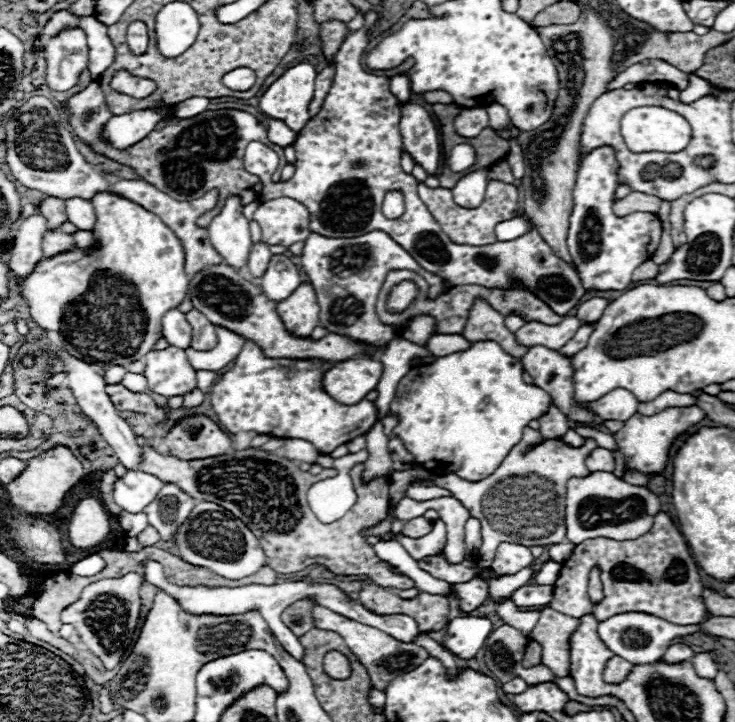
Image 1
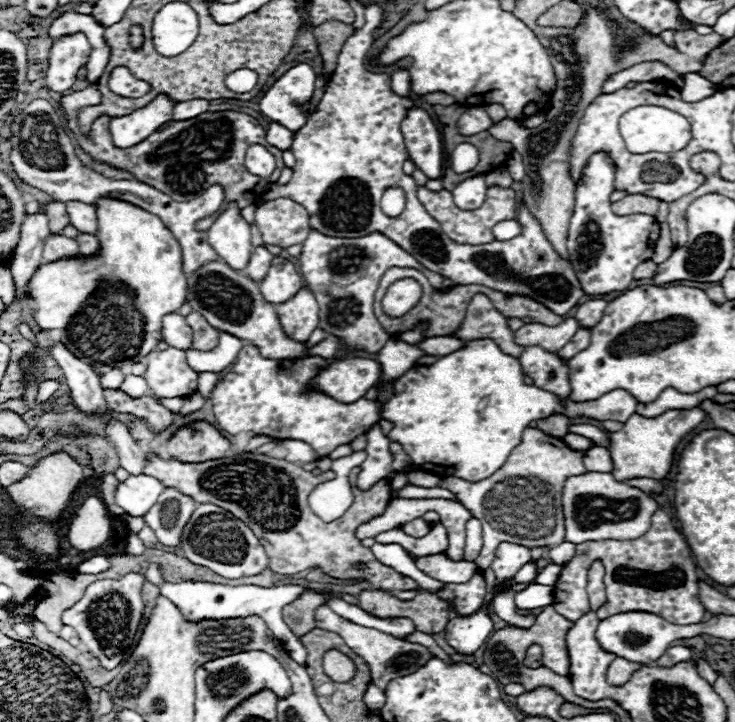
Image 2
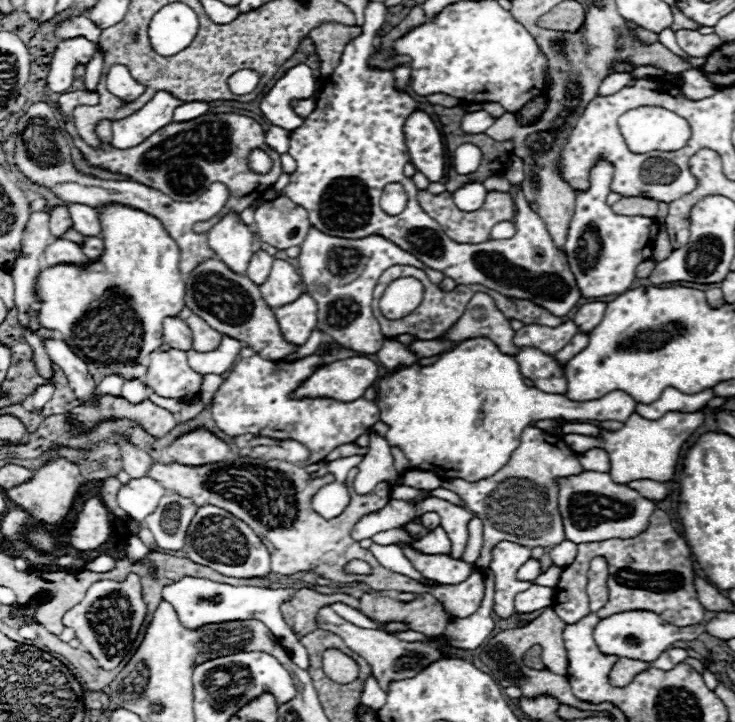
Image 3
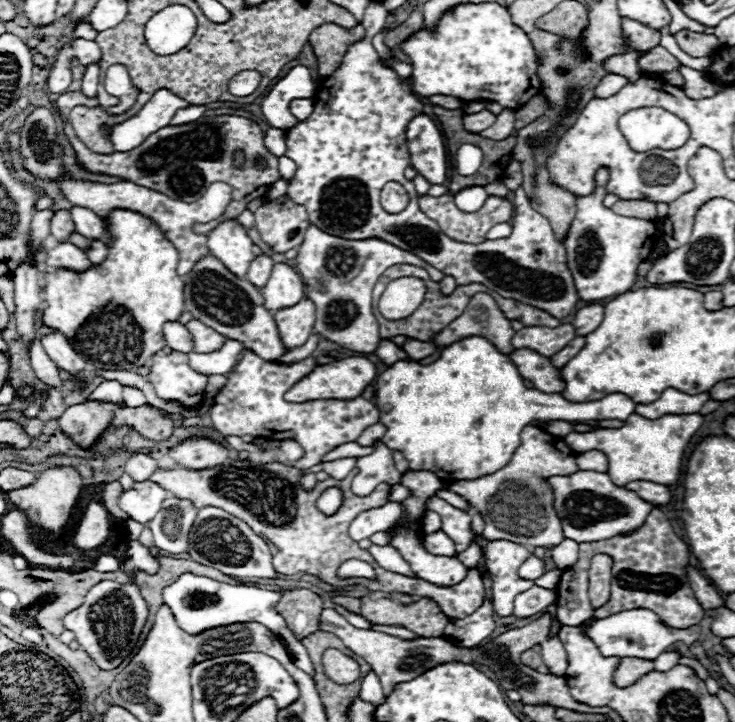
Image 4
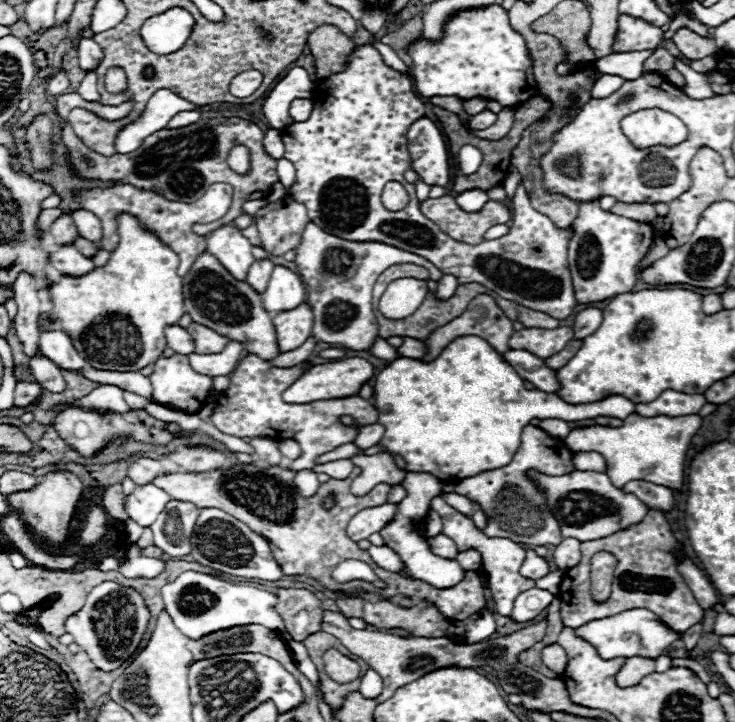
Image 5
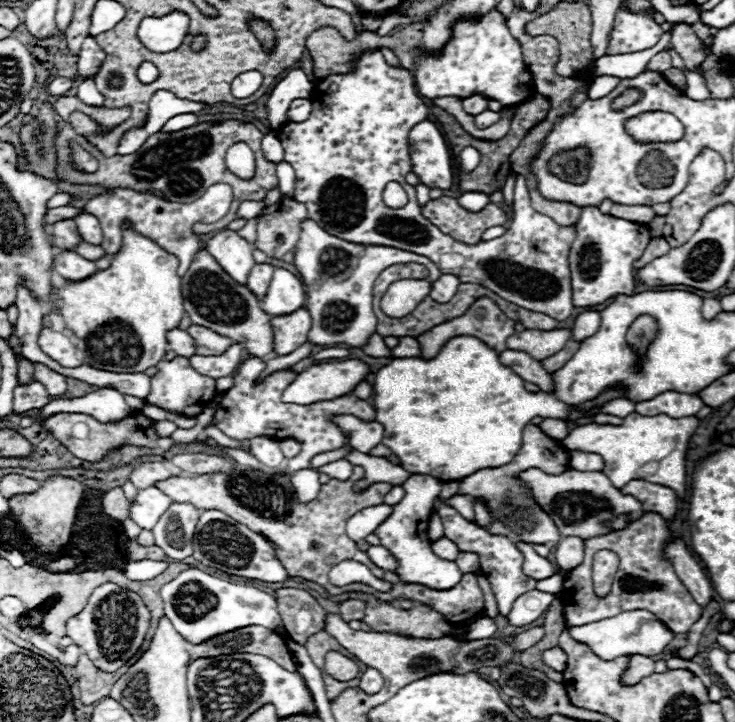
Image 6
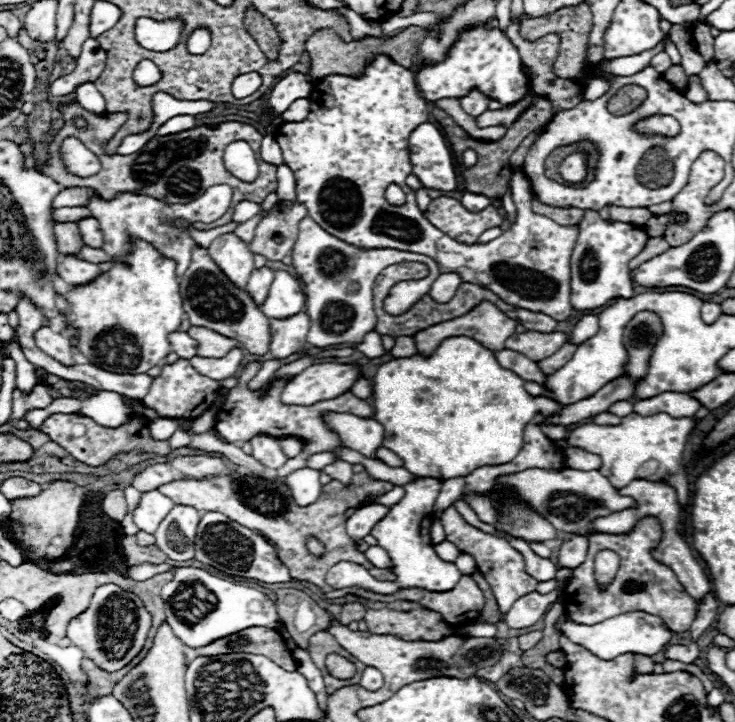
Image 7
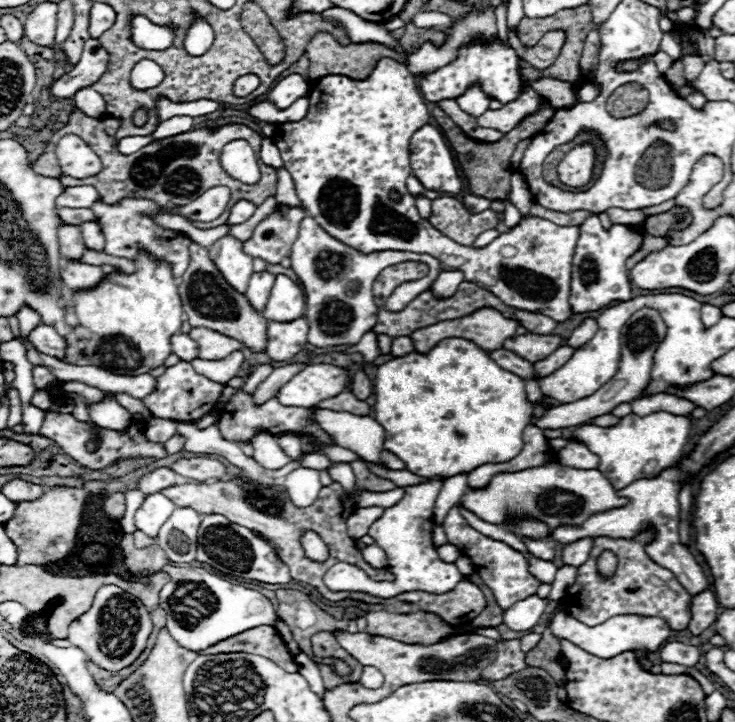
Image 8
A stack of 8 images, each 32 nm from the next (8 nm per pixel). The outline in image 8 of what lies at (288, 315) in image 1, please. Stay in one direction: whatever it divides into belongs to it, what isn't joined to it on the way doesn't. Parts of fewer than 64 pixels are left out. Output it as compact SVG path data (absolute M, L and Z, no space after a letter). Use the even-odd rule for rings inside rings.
M300 316L290 322L268 322L268 348L266 354L274 362L290 362L306 346L308 320Z

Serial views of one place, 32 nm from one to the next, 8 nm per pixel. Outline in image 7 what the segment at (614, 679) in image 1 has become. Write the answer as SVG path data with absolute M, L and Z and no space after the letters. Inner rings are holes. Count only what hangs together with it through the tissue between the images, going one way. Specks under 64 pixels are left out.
M636 654L636 656L634 656L634 668L636 668L636 672L640 672L640 674L650 674L650 672L652 672L650 668L654 668L654 662L652 662L650 656Z

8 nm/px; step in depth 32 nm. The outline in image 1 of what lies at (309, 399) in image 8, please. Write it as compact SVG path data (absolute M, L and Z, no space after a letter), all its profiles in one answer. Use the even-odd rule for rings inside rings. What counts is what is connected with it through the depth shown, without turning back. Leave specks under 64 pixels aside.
M352 358L334 364L322 378L322 386L328 396L340 404L356 404L366 398L384 372L380 360L372 358Z

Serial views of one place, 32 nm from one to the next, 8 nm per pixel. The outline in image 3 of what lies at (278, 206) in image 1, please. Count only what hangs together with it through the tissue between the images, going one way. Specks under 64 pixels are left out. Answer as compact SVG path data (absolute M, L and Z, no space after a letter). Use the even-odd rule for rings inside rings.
M284 196L264 202L256 208L256 230L266 244L278 250L300 246L310 230L308 212Z

